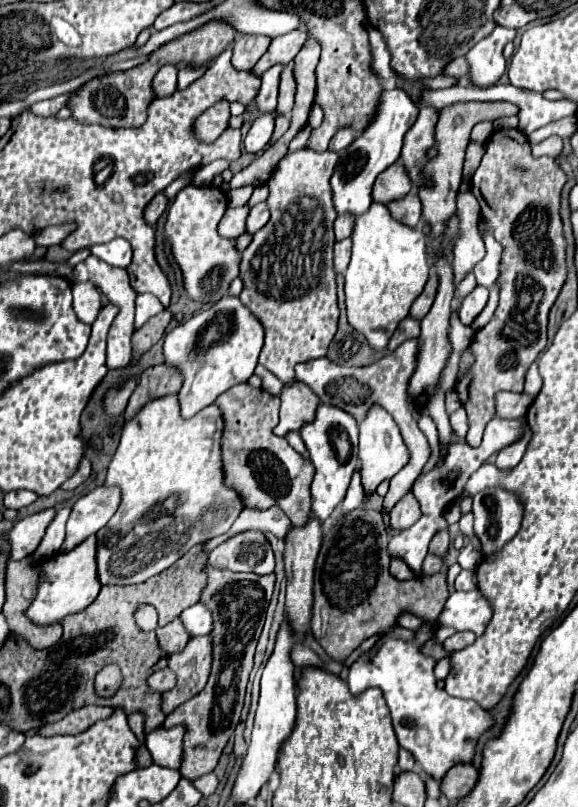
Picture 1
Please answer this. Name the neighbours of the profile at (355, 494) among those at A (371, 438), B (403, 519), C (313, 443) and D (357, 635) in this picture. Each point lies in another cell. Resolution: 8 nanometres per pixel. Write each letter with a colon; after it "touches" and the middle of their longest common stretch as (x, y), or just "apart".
A: touches (361, 482)
B: apart
C: touches (349, 483)
D: touches (351, 511)

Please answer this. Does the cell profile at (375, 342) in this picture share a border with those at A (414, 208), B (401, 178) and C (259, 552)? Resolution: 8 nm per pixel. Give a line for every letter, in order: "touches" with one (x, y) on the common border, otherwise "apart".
A: touches (399, 220)
B: touches (379, 202)
C: apart

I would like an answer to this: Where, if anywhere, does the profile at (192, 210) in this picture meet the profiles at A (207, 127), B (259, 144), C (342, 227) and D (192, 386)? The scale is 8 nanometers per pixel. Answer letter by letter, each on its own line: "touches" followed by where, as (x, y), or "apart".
A: apart
B: apart
C: apart
D: touches (216, 301)

